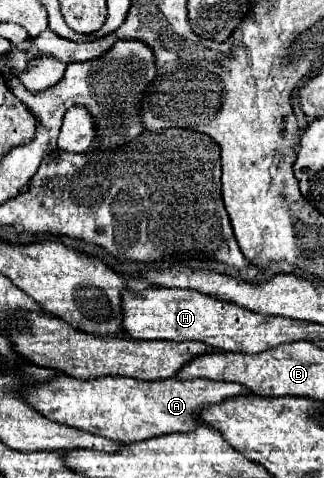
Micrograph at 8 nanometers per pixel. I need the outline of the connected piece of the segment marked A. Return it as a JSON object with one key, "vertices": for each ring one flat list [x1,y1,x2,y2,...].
{"vertices":[[56,376,50,382,36,384,26,390,26,400,40,414,54,422,76,426,90,434,100,434,124,444,142,442,152,436,170,432,192,432,202,426,200,412,210,404,228,398,252,394,246,386,218,380,132,380,126,376,104,376,98,380,80,380,72,376]]}

